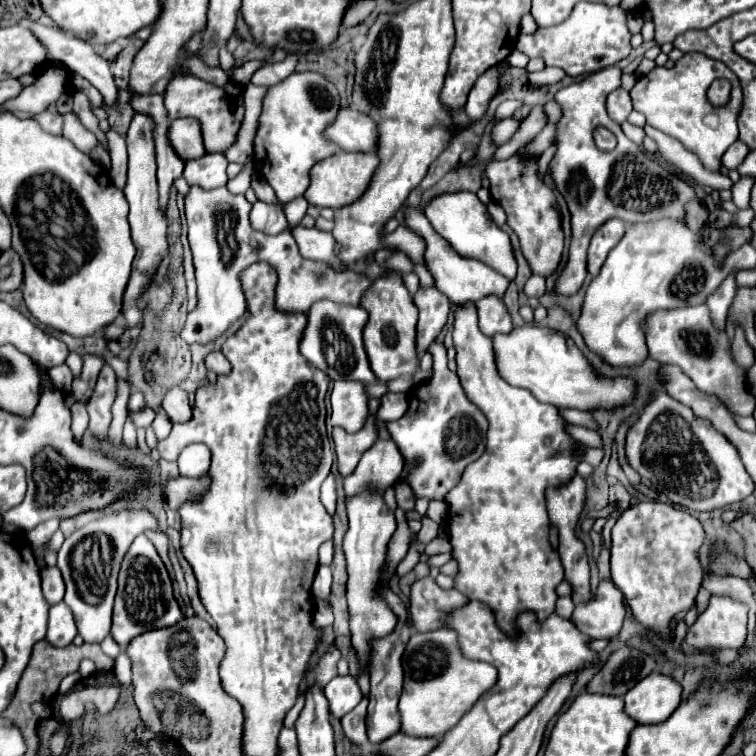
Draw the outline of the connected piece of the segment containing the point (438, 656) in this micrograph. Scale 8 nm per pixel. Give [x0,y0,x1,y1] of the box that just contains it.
[400,628,496,738]

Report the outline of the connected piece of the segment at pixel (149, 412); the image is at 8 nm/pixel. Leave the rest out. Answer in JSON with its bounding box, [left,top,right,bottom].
[131,408,155,427]

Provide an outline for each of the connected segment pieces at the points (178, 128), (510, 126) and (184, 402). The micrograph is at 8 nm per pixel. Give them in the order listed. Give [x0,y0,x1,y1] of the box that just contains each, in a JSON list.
[[170,118,206,160],[490,118,518,148],[162,386,192,422]]

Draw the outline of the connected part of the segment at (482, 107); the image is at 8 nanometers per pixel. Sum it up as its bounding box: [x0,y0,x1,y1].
[466,68,498,122]

